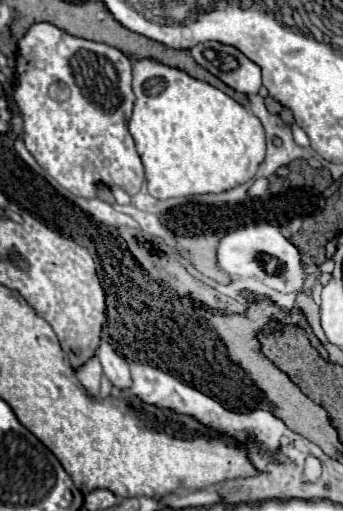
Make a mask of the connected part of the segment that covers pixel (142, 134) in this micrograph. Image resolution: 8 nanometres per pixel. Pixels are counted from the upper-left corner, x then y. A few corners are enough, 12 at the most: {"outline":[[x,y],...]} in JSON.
{"outline":[[155,60],[129,132],[155,198],[223,194],[265,158],[261,122]]}

